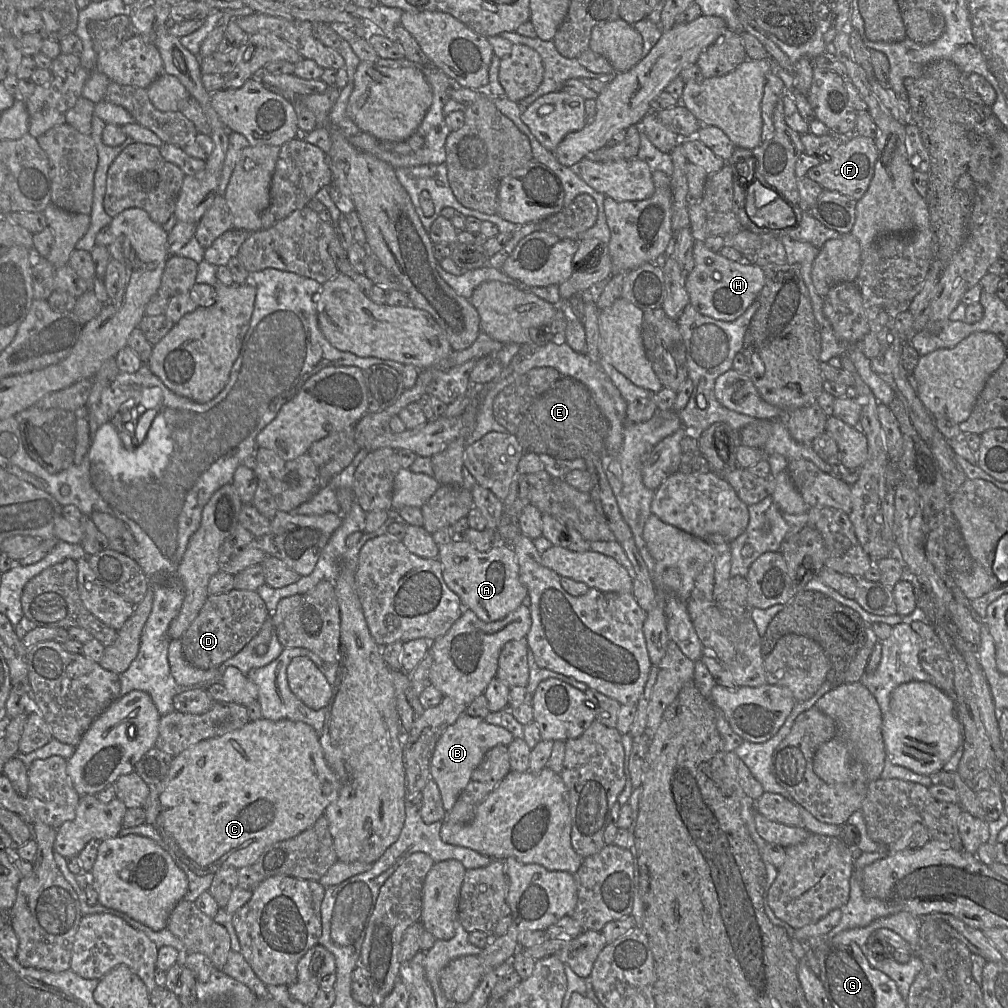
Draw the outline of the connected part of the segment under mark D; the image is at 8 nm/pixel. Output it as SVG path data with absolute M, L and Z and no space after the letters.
M233 589L228 593L209 595L199 614L181 637L183 654L197 668L218 667L255 637L269 617L265 602L256 591Z

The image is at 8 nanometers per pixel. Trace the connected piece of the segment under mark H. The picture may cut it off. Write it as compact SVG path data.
M695 240L693 245L694 267L688 273L685 289L689 303L699 313L722 321L734 321L756 300L764 286L764 272L761 266L748 262L731 261L718 252L712 252L705 246L705 241Z

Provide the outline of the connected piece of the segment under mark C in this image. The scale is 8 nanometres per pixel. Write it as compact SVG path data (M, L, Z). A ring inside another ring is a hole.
M260 718L249 721L244 726L218 737L202 740L173 757L165 778L155 786L150 786L149 795L143 806L146 814L145 823L151 825L169 846L172 859L186 864L196 875L214 875L221 867L240 869L254 864L264 849L274 843L295 837L310 828L324 814L326 807L335 801L340 792L340 782L324 757L319 734L315 729L301 721Z

